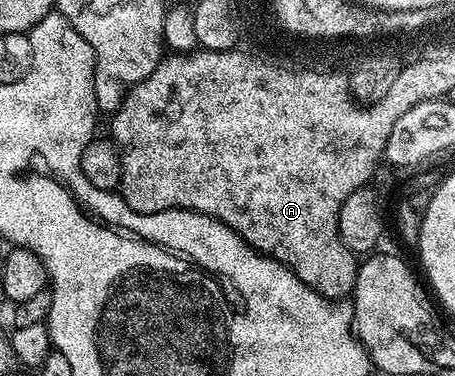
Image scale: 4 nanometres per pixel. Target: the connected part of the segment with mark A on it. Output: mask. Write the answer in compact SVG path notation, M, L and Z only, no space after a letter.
M196 50L190 54L171 54L159 61L157 70L153 70L153 74L149 74L149 78L145 78L137 86L133 86L129 90L129 94L124 98L123 105L113 113L115 120L111 124L110 135L113 137L114 143L117 145L123 157L123 182L121 185L121 195L123 200L134 210L141 214L153 214L154 212L164 212L170 208L183 208L187 212L200 212L206 216L214 216L220 220L225 226L229 226L239 235L240 238L247 243L250 248L254 248L262 256L270 257L279 264L283 264L286 268L291 269L291 273L301 282L305 282L305 286L309 286L315 291L318 296L330 302L339 302L344 298L350 297L355 290L355 273L357 271L357 256L356 253L350 252L348 248L341 242L341 234L339 233L339 211L345 202L345 198L349 198L349 194L353 194L358 188L366 188L372 183L371 175L375 172L375 167L378 166L379 160L384 159L385 149L387 147L387 139L389 134L393 134L393 126L397 126L397 118L401 118L401 114L406 114L408 110L413 110L413 106L419 104L419 96L417 94L403 94L395 90L395 94L391 92L391 98L385 104L379 105L379 108L372 109L372 112L355 112L350 104L345 102L343 96L339 96L337 92L305 92L305 88L285 88L285 86L255 86L255 74L237 74L239 70L229 70L229 51L225 52L208 52L206 50Z

